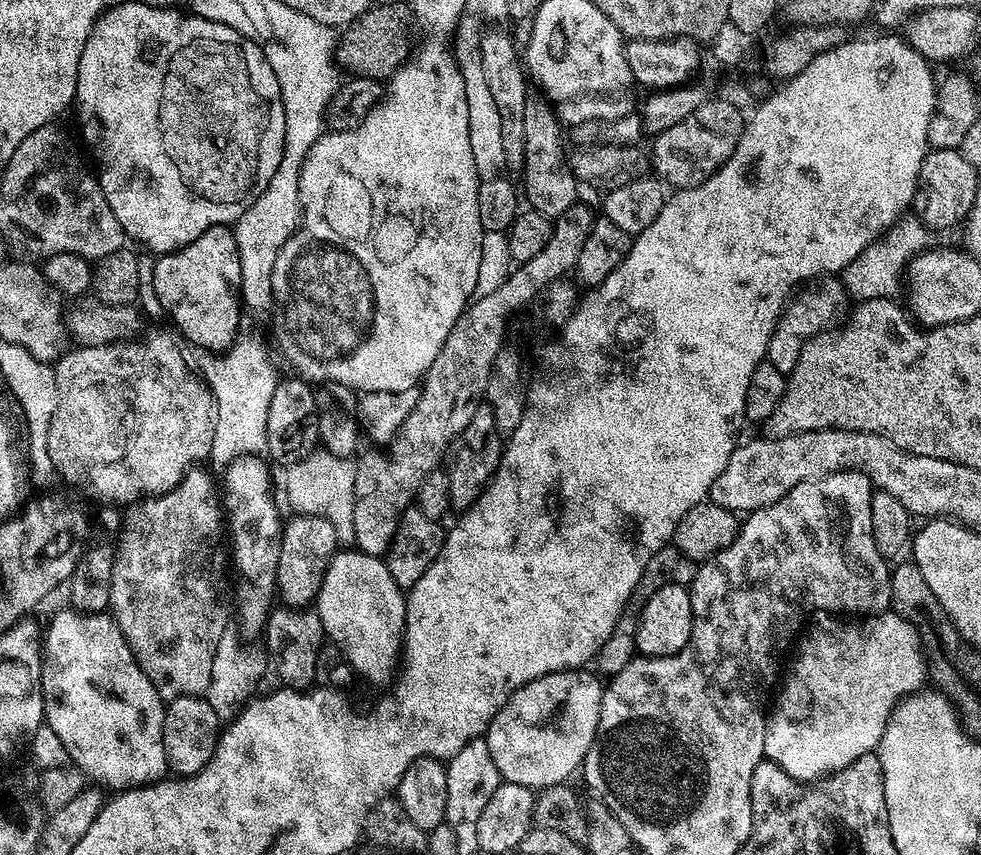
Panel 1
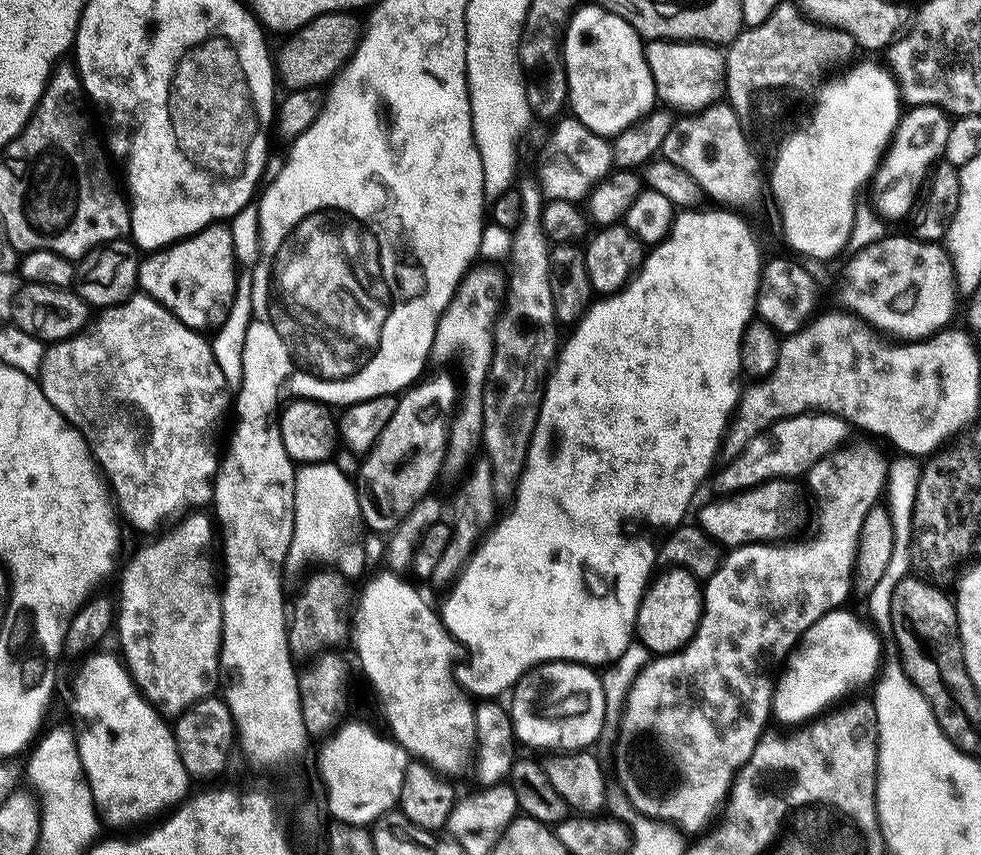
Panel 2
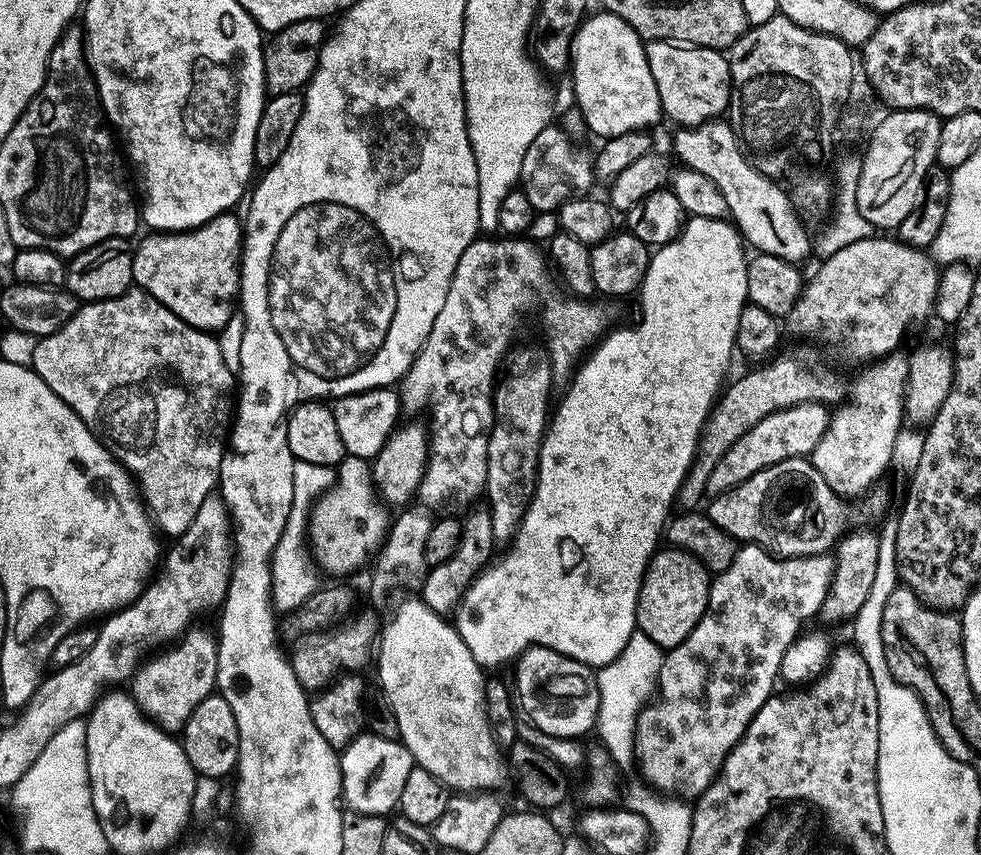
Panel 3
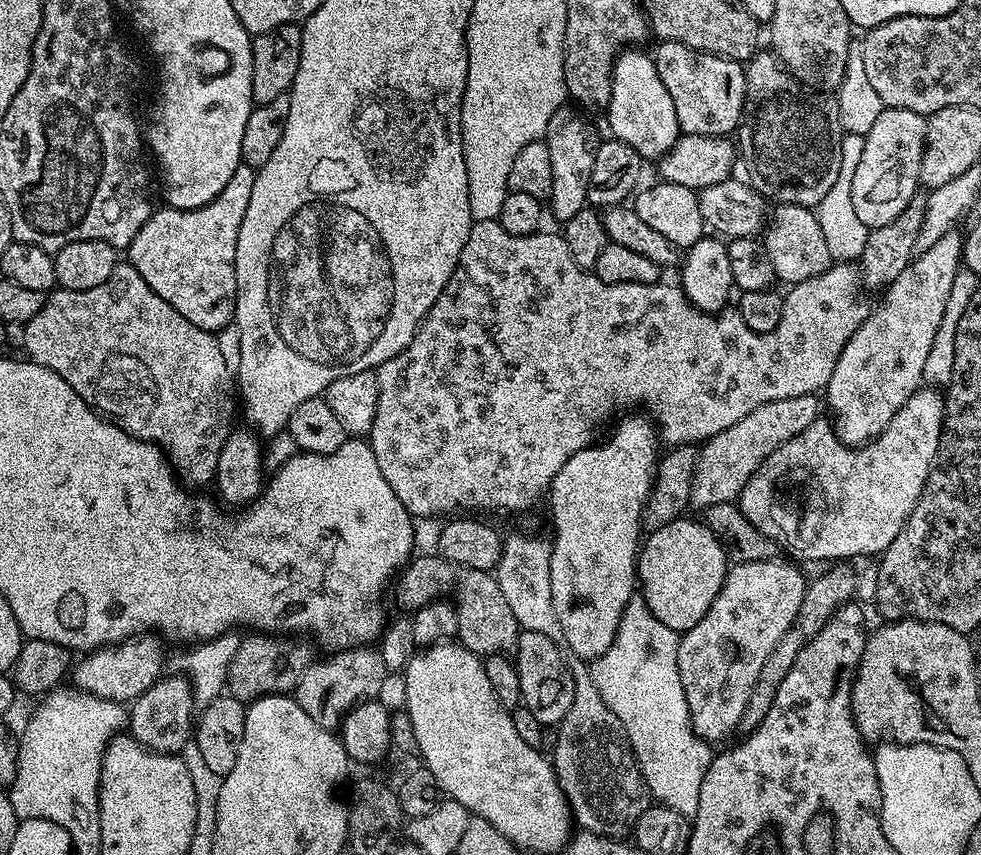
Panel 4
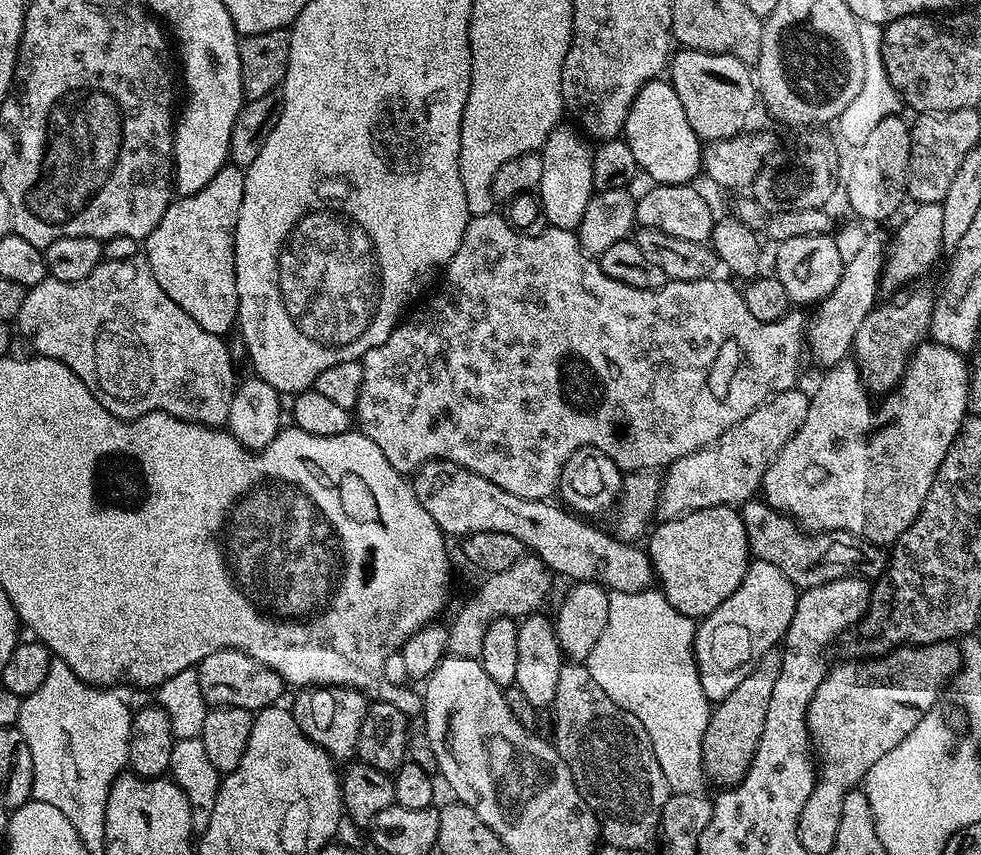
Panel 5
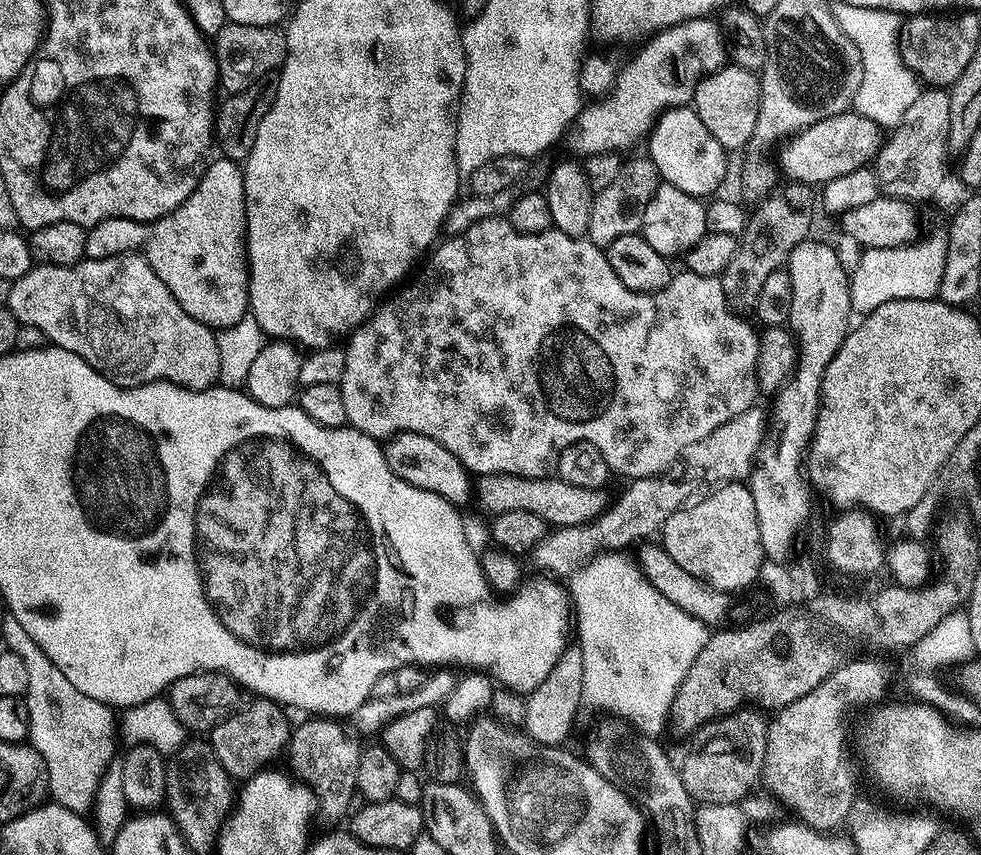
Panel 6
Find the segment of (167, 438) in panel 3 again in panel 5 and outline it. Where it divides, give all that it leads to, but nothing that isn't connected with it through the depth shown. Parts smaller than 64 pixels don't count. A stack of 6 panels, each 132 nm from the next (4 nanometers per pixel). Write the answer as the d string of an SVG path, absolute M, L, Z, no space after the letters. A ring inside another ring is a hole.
M143 254L124 256L121 260L101 259L99 266L78 282L45 278L25 291L22 310L18 310L14 324L18 332L20 327L35 355L54 358L74 370L96 401L120 420L136 420L148 412L165 412L205 426L220 426L227 421L238 383L229 345L221 337L202 330L158 286L158 278L154 278L154 270L150 270L148 257Z

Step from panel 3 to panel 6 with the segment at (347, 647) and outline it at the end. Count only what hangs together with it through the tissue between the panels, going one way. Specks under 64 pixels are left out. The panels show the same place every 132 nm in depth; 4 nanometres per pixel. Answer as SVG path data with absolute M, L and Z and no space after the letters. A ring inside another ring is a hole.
M317 715L315 718L304 718L300 725L293 727L286 749L286 756L292 759L291 771L303 780L313 792L317 801L328 811L332 820L345 819L350 810L350 798L356 793L358 782L358 758L362 744L351 731L343 728L341 721Z

